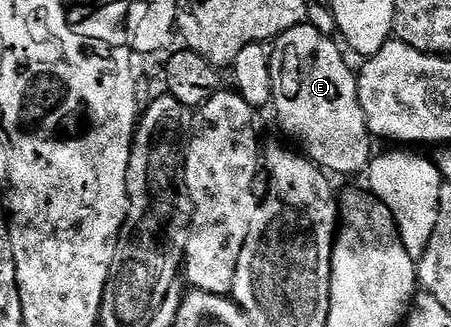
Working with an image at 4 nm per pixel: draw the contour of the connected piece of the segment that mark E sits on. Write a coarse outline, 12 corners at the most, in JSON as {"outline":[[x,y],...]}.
{"outline":[[310,22],[274,40],[271,103],[324,172],[366,172],[356,72]]}

